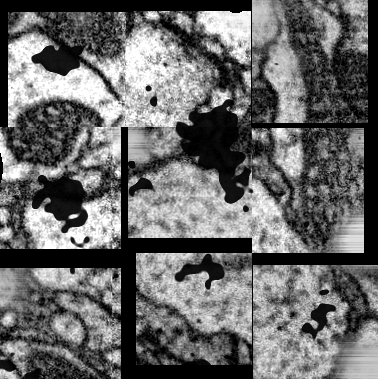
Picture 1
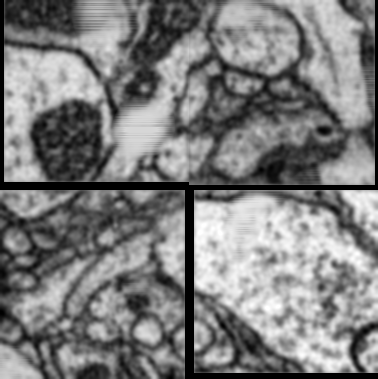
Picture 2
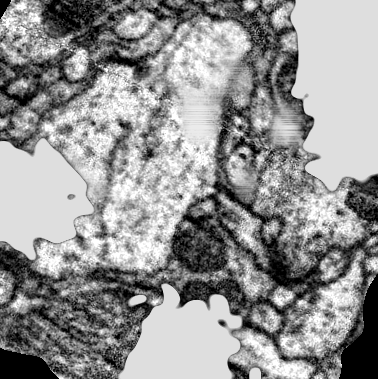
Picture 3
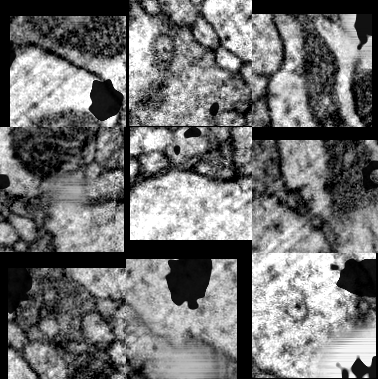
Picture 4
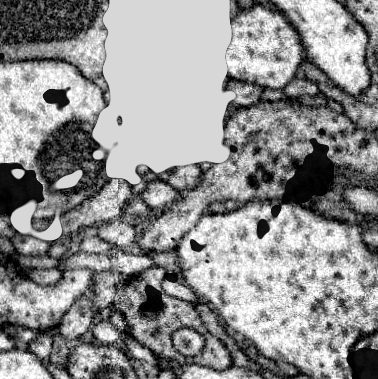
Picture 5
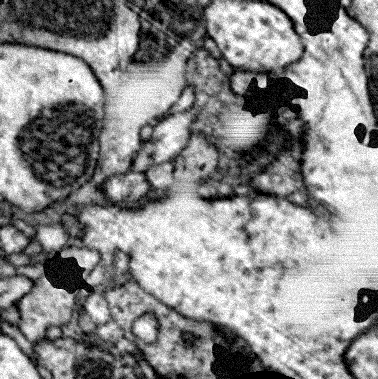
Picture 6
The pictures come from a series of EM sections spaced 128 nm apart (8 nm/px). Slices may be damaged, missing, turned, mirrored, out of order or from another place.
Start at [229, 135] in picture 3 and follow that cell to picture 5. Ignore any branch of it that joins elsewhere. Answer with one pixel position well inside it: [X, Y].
[180, 171]

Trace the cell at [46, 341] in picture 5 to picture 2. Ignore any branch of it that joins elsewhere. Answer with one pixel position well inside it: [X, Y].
[29, 348]

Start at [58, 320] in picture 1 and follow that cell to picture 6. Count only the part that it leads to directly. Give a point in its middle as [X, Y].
[98, 311]

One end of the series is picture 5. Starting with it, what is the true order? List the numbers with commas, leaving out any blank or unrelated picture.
5, 2, 6, 4, 1, 3

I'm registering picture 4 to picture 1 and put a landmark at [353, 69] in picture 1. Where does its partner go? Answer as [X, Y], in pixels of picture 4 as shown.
[358, 87]

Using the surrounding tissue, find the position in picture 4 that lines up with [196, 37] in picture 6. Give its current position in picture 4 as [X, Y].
[199, 36]

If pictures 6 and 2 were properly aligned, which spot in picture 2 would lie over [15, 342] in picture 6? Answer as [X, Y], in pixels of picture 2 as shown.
[11, 342]

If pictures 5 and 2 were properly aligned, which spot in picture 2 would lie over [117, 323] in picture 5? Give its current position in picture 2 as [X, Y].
[113, 323]

